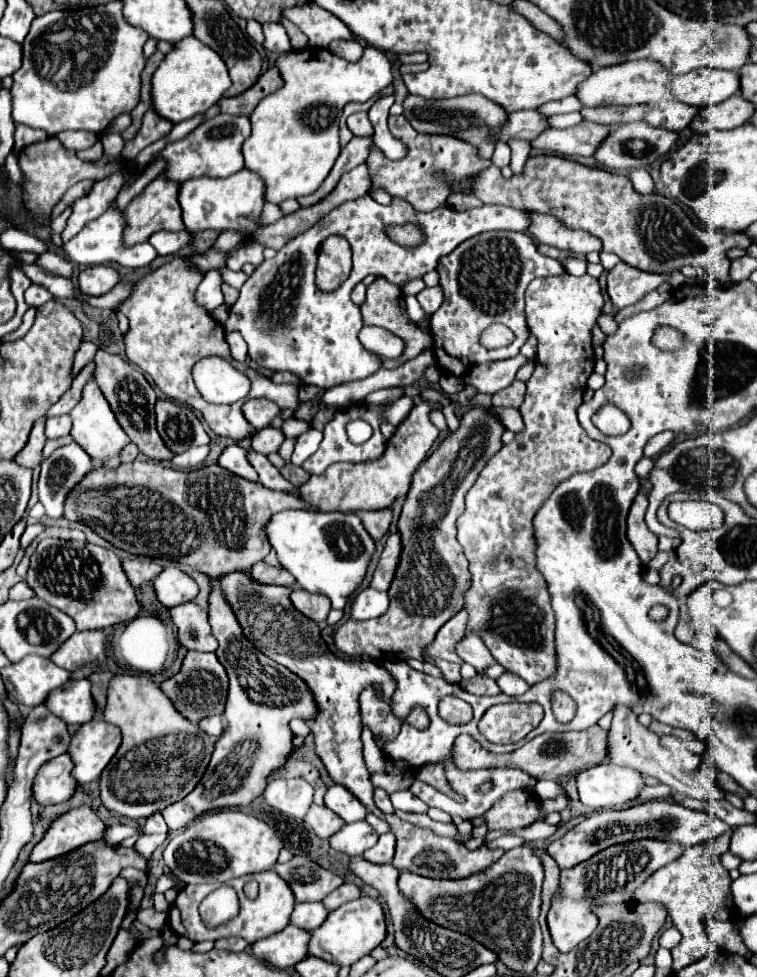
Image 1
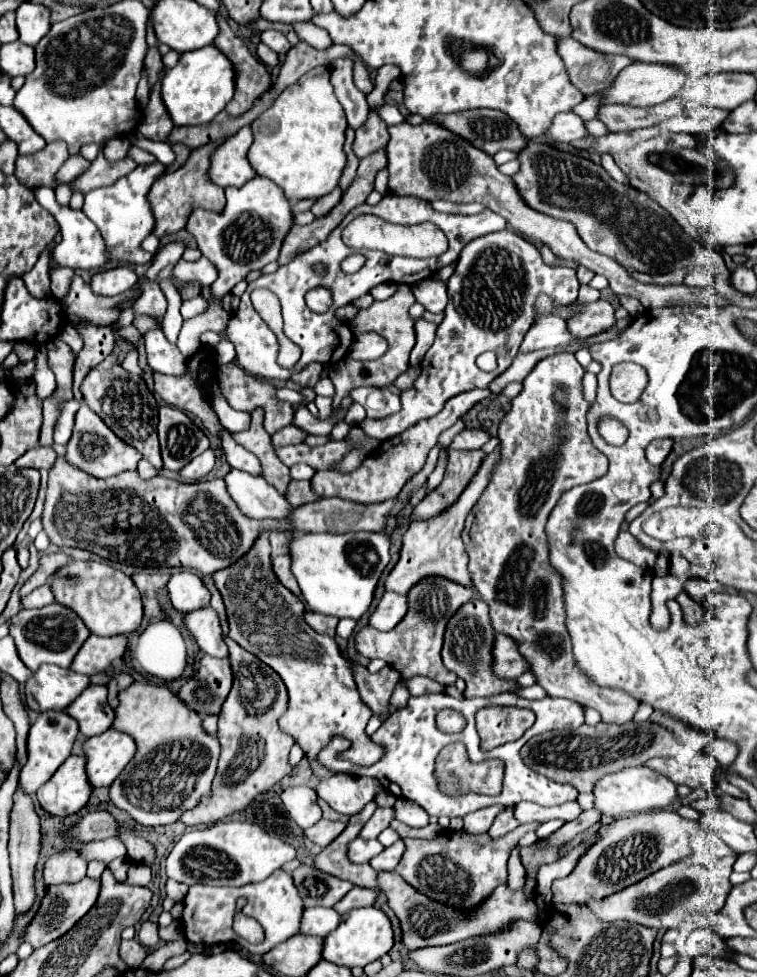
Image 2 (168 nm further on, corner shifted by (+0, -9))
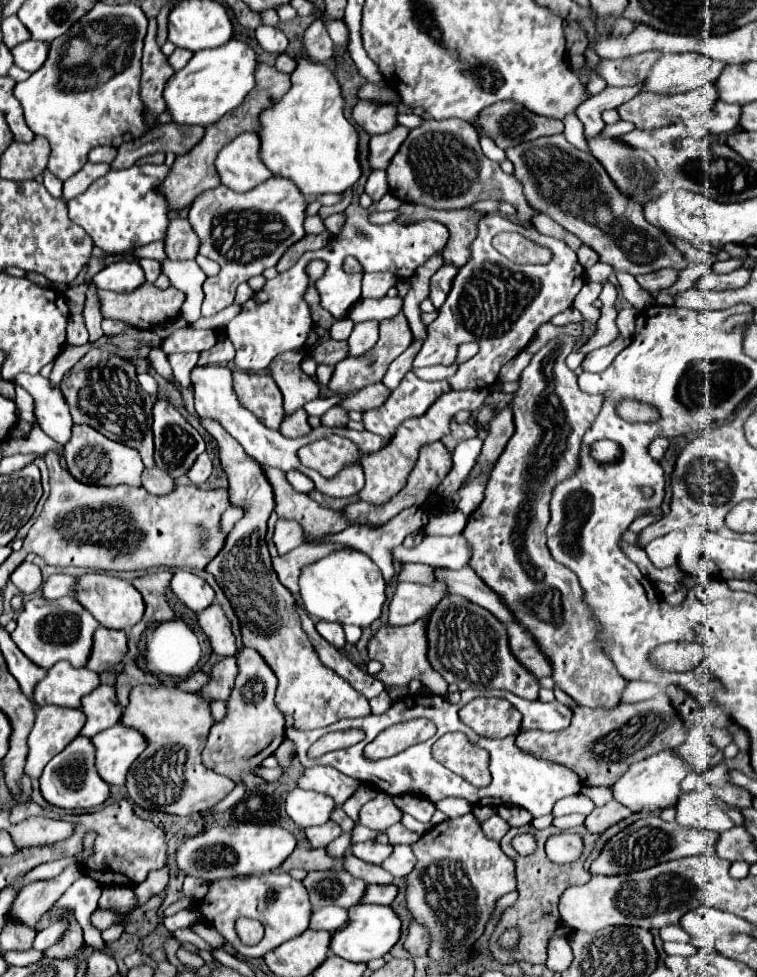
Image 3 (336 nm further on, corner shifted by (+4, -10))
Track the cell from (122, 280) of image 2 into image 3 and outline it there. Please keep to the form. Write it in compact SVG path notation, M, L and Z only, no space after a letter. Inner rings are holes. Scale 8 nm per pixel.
M115 260L107 264L99 274L93 276L93 282L101 290L113 290L113 292L133 292L145 282L143 268L137 264L137 260Z

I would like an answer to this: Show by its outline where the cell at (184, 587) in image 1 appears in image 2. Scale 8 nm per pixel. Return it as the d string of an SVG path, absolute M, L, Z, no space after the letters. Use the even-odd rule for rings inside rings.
M191 571L175 573L167 583L167 591L169 591L169 599L173 607L181 613L201 609L209 605L209 599L211 599L203 581Z

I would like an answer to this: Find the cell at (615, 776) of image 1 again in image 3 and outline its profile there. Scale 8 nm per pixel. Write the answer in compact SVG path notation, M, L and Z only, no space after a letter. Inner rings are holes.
M673 750L657 752L651 758L645 758L629 768L615 784L615 800L625 804L627 808L633 808L633 812L651 812L651 810L663 810L669 806L675 806L679 794L681 794L681 780L689 774L689 764L677 756Z

